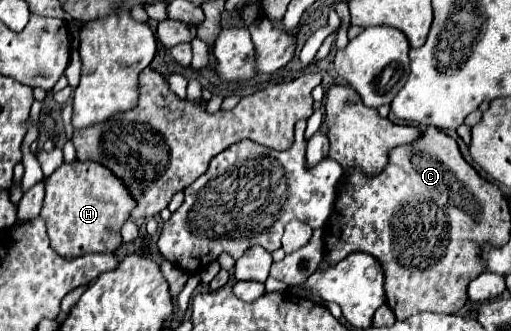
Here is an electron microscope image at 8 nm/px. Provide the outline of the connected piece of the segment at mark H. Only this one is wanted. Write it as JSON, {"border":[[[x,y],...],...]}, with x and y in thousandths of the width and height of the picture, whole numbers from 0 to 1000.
{"border":[[[178,486],[123,492],[88,541],[88,607],[80,662],[92,680],[100,746],[131,782],[162,764],[221,764],[237,734],[237,686],[264,631],[256,583],[209,505]]]}

